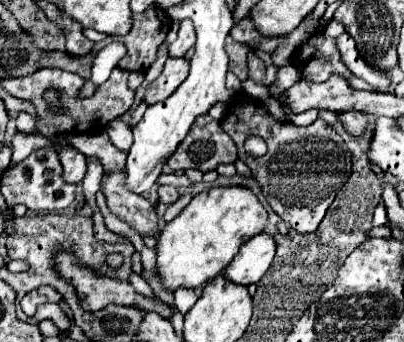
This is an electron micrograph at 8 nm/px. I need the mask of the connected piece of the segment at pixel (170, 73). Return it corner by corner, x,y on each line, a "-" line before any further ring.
170,56
166,60
162,74
154,82
148,84
144,100
148,104
156,104
160,100
166,100
188,78
188,72
190,72
190,60
186,56
182,56
182,58

